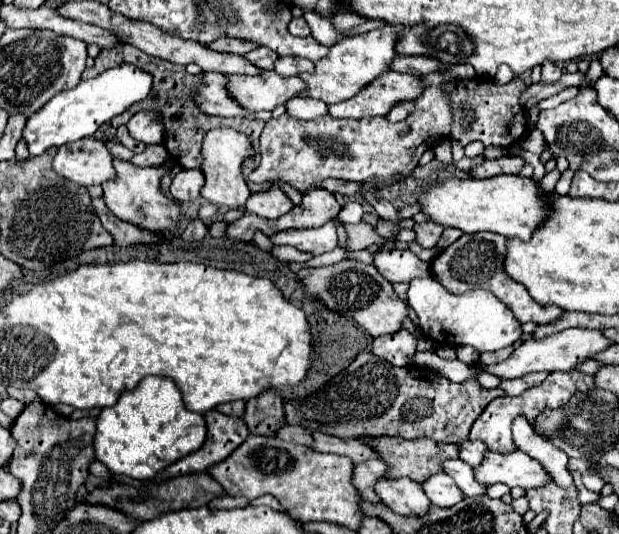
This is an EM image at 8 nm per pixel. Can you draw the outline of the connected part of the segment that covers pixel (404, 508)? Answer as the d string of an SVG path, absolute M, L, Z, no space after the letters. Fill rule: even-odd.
M383 477L375 483L375 493L397 515L423 515L431 505L427 495L423 495L423 487L411 479Z

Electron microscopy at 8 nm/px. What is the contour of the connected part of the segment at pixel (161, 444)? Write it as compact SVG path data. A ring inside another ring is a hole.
M145 377L135 389L123 391L113 407L99 413L93 445L95 457L109 471L147 481L183 455L197 451L205 435L207 425L203 415L185 409L175 383L163 377Z

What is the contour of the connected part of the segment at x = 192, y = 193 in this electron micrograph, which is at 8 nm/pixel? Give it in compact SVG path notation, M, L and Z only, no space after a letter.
M181 169L173 177L169 191L177 201L191 201L199 197L201 187L203 187L203 173L199 169Z

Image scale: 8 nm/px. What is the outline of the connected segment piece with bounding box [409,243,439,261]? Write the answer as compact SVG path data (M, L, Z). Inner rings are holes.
M411 243L409 245L409 249L419 257L419 259L423 259L423 261L433 261L435 257L437 257L437 253L439 253L439 249L423 249L423 247L419 247L417 243Z

